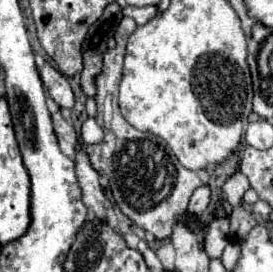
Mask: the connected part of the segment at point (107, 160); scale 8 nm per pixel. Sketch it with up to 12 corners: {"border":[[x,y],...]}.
{"border":[[123,17],[97,77],[85,145],[123,215],[157,241],[171,237],[209,173],[179,165],[163,139],[131,127],[117,105]]}

